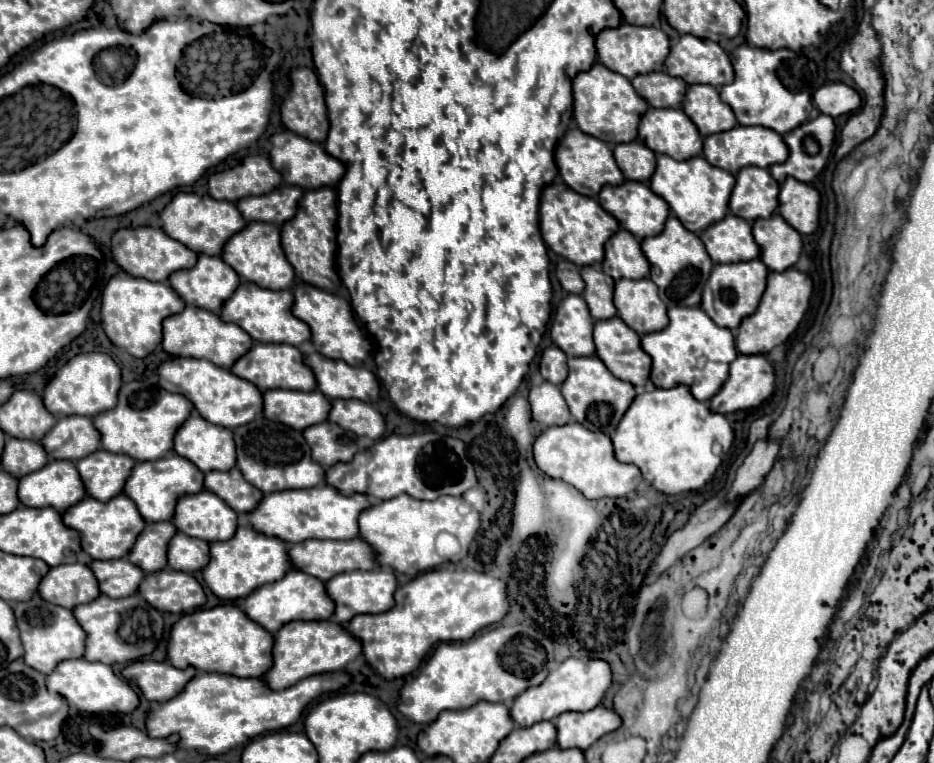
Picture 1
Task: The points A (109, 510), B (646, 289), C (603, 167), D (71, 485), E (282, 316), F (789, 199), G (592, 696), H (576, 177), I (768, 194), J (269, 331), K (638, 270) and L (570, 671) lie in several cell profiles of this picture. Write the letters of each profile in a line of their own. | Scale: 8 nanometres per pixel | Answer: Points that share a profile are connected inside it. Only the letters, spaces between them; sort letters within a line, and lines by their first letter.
A
B
C H
D
E J
F
G L
I
K

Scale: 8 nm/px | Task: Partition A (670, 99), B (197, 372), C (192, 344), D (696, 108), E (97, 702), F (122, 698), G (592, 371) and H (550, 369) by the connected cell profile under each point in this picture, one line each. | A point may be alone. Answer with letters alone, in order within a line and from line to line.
A
B
C
D
E F
G
H

